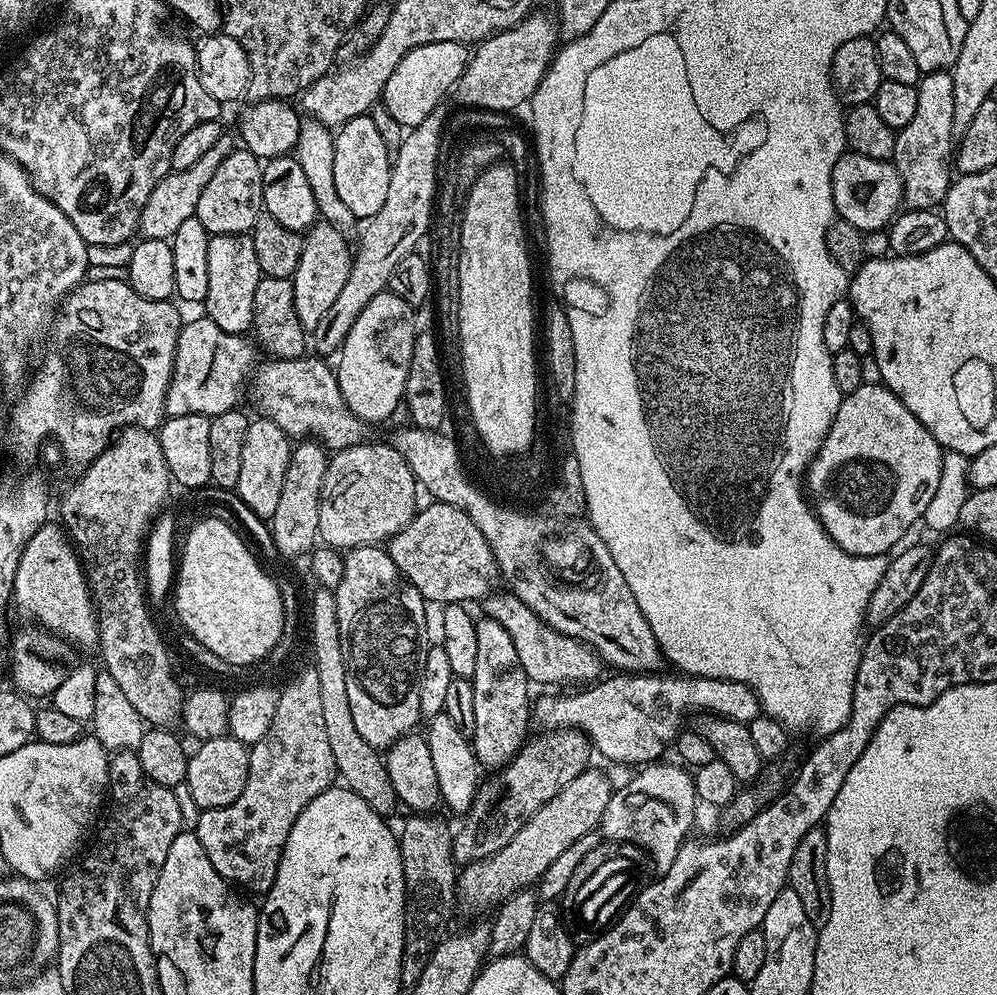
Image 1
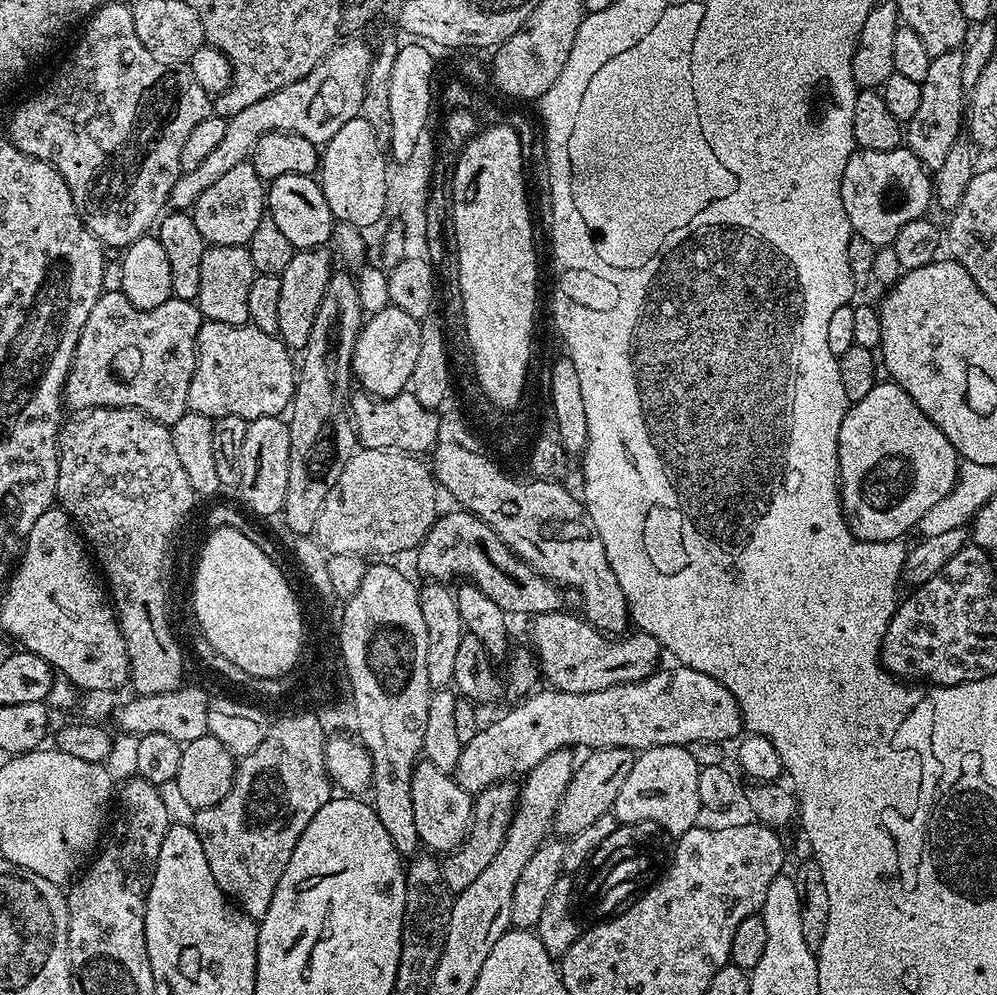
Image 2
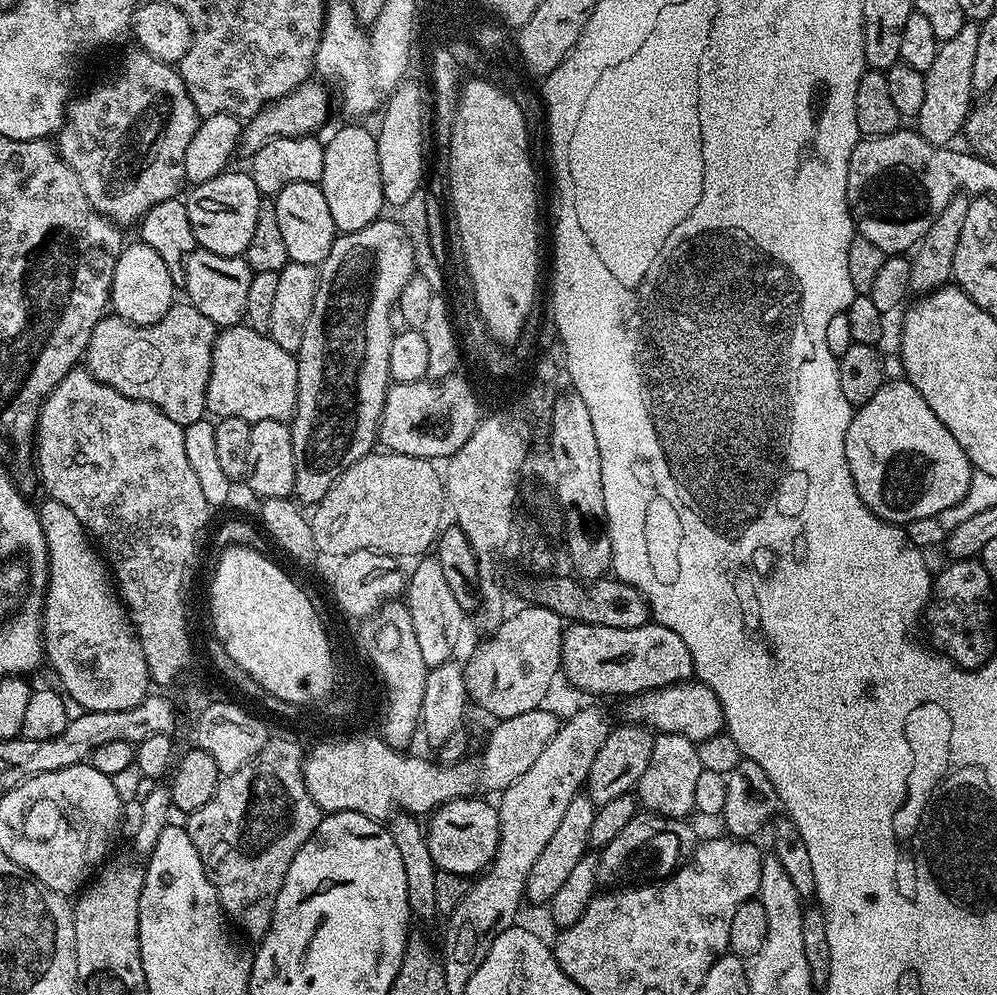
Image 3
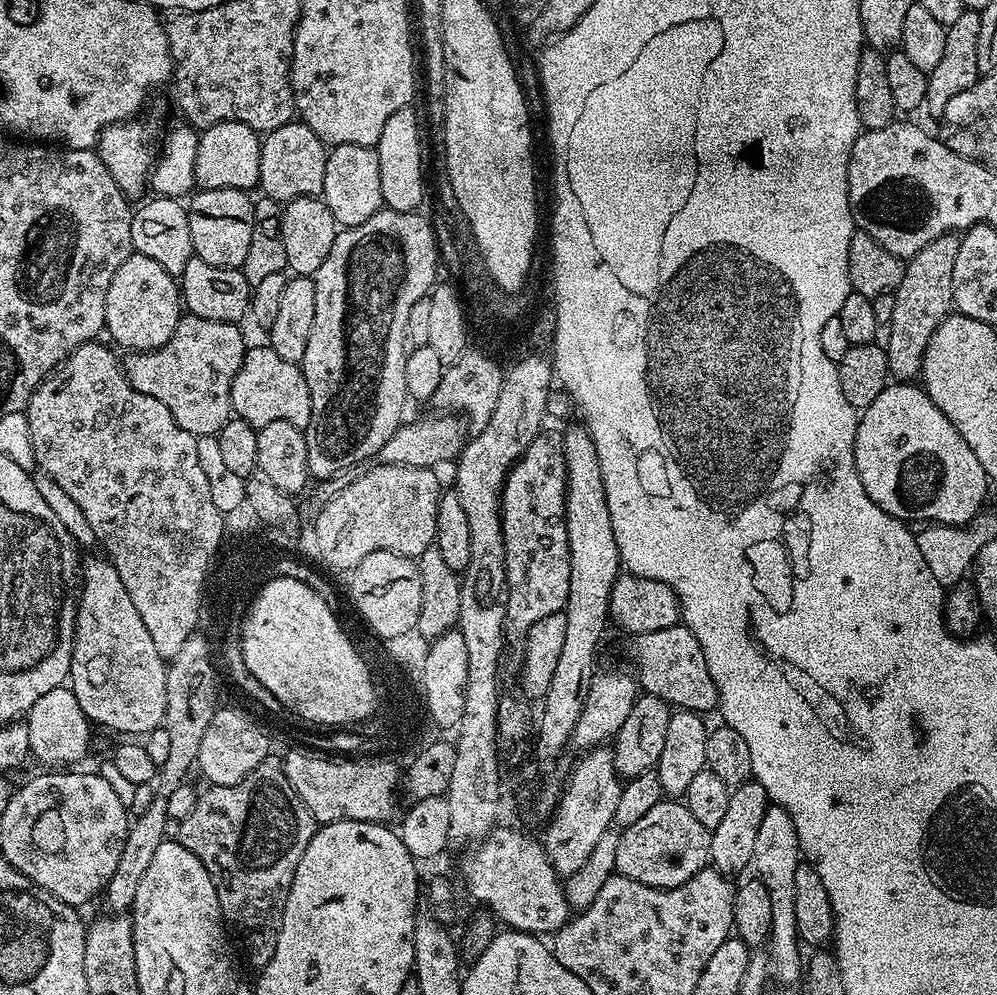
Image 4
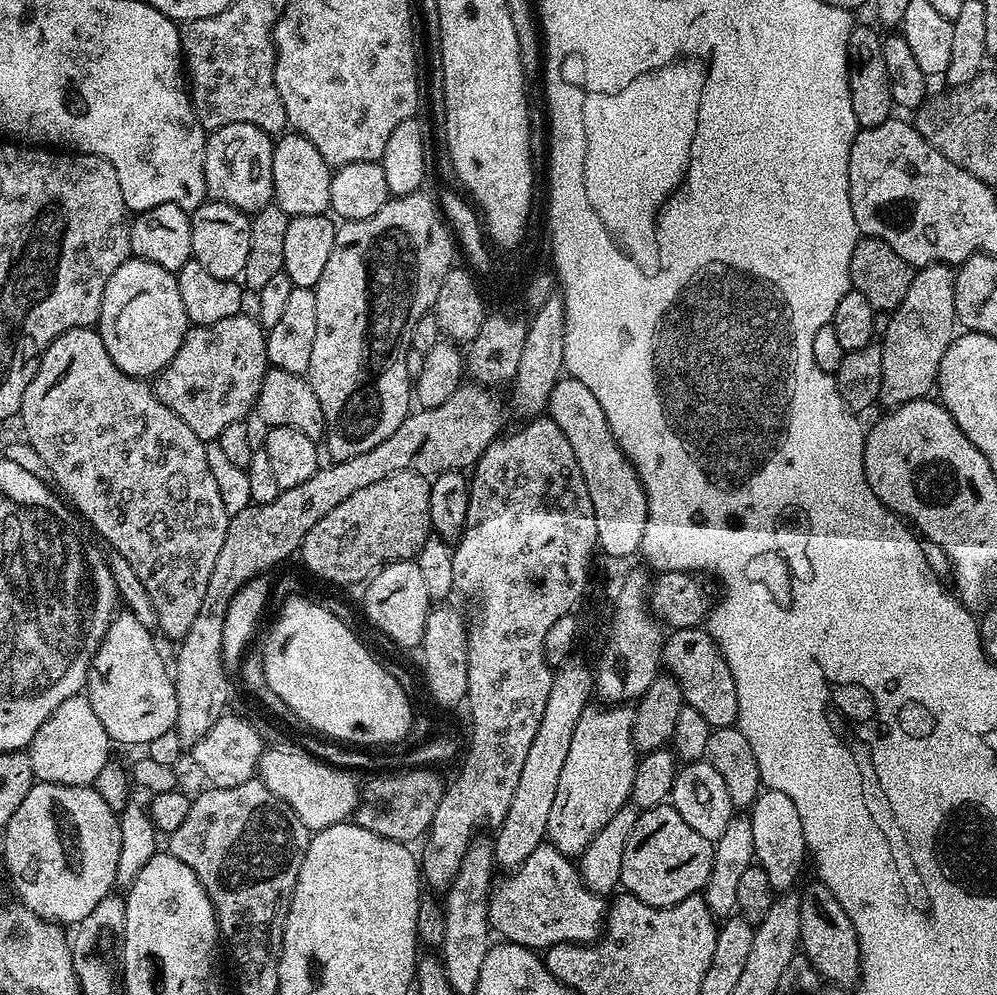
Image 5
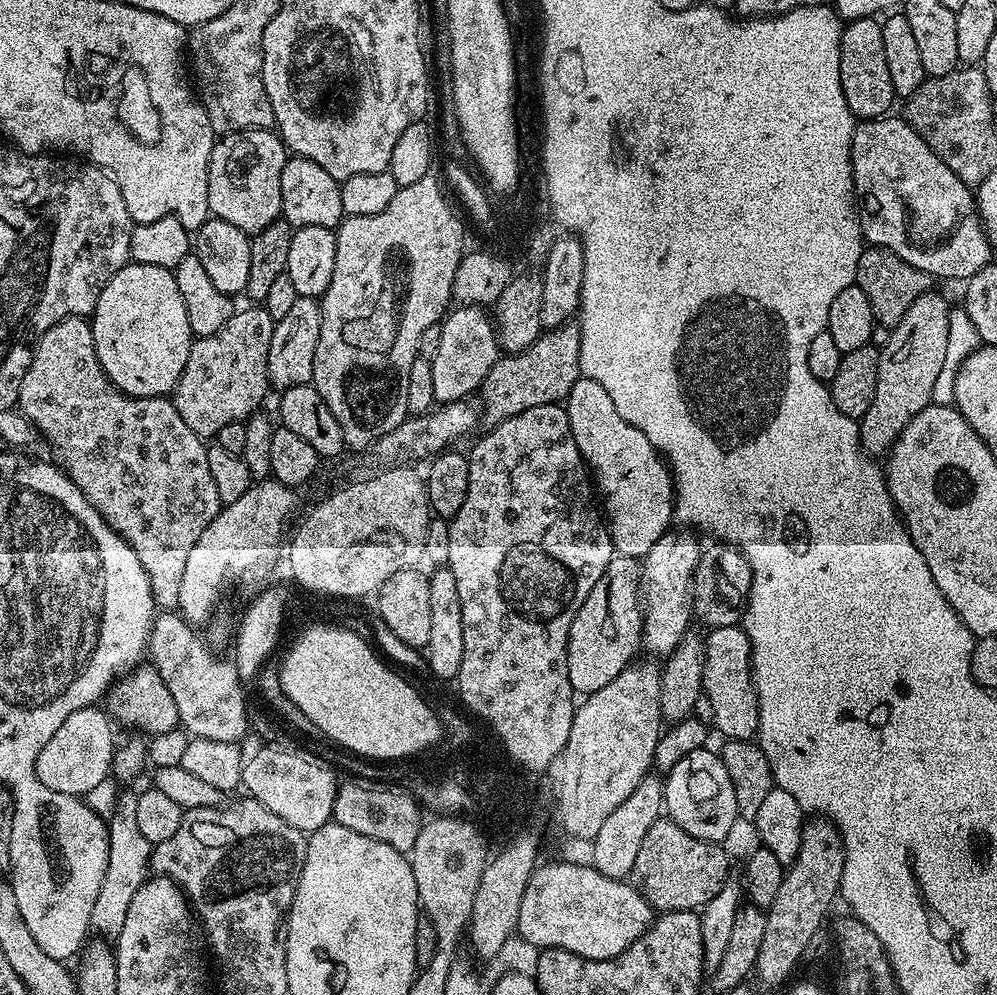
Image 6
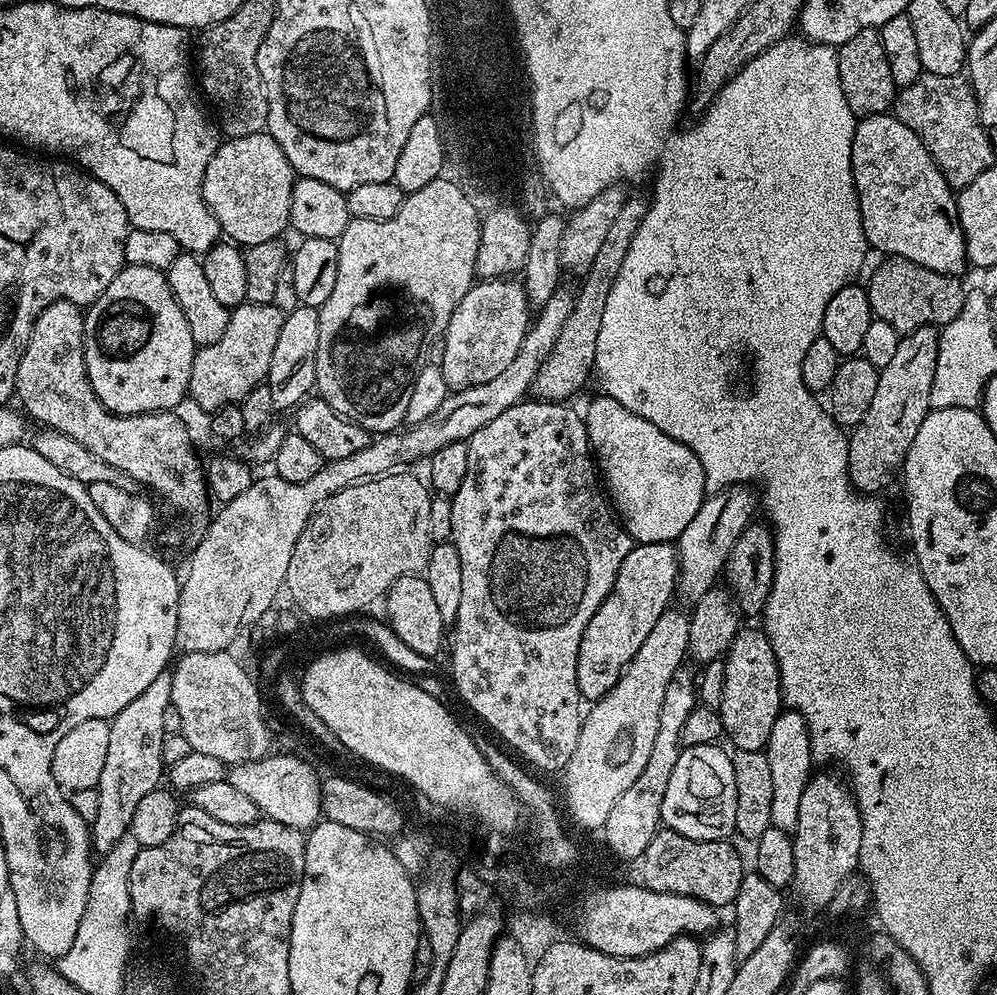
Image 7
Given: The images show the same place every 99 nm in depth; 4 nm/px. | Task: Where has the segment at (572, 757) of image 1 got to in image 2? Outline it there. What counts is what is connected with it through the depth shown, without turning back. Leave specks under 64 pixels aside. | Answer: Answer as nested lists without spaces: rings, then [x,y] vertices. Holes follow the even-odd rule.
[[[502,780],[492,787],[475,793],[472,801],[472,826],[468,829],[468,839],[454,852],[449,852],[440,860],[440,873],[446,886],[453,894],[466,890],[482,875],[482,870],[490,866],[490,861],[498,850],[502,850],[506,830],[516,812],[518,788],[512,780]]]

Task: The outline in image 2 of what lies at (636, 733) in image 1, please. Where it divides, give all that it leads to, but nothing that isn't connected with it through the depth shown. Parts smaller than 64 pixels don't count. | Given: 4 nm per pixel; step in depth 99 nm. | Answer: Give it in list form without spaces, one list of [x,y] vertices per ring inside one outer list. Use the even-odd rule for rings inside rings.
[[[676,666],[672,673],[657,670],[633,684],[606,686],[606,690],[594,690],[590,694],[547,691],[533,691],[525,695],[521,704],[514,705],[493,724],[488,724],[485,728],[483,725],[470,742],[462,745],[454,773],[454,779],[460,783],[462,790],[475,794],[502,780],[523,777],[531,768],[538,766],[542,758],[554,754],[559,748],[573,746],[572,744],[585,744],[585,749],[588,750],[631,748],[633,753],[639,754],[654,746],[687,746],[694,742],[723,745],[724,740],[735,741],[745,731],[744,719],[734,694],[730,694],[730,690],[722,686],[722,682],[710,678],[710,674],[702,674],[693,668]]]

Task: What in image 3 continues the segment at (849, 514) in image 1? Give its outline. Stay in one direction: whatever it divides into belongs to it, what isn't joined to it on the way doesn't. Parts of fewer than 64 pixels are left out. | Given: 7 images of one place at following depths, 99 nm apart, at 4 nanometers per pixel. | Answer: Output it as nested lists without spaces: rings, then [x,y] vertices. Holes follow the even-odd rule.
[[[907,378],[889,379],[870,398],[870,402],[859,405],[852,413],[852,421],[846,430],[846,462],[862,498],[872,513],[890,524],[908,526],[911,520],[924,520],[927,516],[937,518],[944,510],[958,505],[966,496],[973,474],[973,467],[966,458],[966,450],[958,446],[954,434],[938,422],[934,410],[926,406],[926,398],[914,390]]]

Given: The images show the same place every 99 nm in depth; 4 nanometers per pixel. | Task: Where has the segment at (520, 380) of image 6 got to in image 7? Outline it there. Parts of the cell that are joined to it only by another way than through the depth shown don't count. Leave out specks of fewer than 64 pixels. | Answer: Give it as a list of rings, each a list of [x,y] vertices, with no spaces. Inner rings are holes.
[[[632,194],[625,195],[624,205],[622,210],[618,210],[618,218],[614,218],[614,226],[610,226],[610,230],[606,233],[606,238],[602,242],[602,250],[598,250],[598,258],[594,258],[594,262],[590,262],[590,270],[583,273],[582,280],[584,280],[584,285],[581,286],[580,292],[575,295],[576,302],[574,304],[574,310],[570,314],[570,318],[566,320],[566,326],[562,326],[562,334],[558,334],[558,342],[554,342],[554,350],[546,358],[546,362],[542,362],[542,366],[538,370],[538,374],[534,378],[530,392],[535,399],[538,400],[550,400],[553,402],[568,402],[571,401],[571,396],[583,386],[588,380],[588,375],[591,377],[593,375],[594,369],[596,367],[596,351],[598,350],[598,330],[602,330],[602,313],[606,311],[606,297],[610,295],[610,286],[614,284],[614,278],[618,276],[618,270],[622,268],[622,262],[626,262],[626,250],[630,250],[630,242],[634,242],[634,234],[638,232],[638,226],[644,224],[644,218],[648,213],[648,206],[650,200],[647,195],[645,196],[632,196]]]

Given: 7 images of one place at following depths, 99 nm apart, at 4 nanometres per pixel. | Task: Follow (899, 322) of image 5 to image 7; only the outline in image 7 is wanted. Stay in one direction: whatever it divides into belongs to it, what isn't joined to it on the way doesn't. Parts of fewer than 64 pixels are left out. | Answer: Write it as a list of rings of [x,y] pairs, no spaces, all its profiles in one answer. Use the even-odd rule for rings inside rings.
[[[927,324],[901,335],[894,359],[880,369],[878,390],[870,401],[866,418],[851,429],[848,436],[848,477],[861,494],[880,494],[892,479],[901,475],[906,454],[918,434],[918,426],[932,408],[930,386],[934,386],[934,366],[938,366],[940,333]]]

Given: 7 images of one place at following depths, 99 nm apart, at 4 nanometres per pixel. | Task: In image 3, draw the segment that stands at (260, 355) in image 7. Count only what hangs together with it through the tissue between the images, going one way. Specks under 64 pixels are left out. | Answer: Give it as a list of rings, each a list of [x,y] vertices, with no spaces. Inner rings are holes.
[[[187,302],[173,303],[172,309],[157,324],[131,324],[121,316],[105,314],[90,334],[86,367],[98,382],[118,390],[118,394],[126,394],[126,398],[158,406],[162,414],[166,414],[166,418],[178,422],[181,426],[193,424],[206,416],[206,390],[210,382],[212,351],[217,335],[216,324]]]

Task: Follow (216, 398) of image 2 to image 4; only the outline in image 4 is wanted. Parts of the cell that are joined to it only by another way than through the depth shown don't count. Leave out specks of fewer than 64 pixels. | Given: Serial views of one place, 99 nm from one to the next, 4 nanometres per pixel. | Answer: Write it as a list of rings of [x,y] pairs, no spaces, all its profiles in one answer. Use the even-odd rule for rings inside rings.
[[[271,346],[264,348],[249,347],[244,354],[244,365],[232,383],[232,411],[237,417],[250,422],[253,428],[259,430],[262,426],[270,426],[270,422],[285,420],[301,430],[310,422],[312,407],[310,406],[310,386],[306,386],[306,378],[300,364],[286,362]]]

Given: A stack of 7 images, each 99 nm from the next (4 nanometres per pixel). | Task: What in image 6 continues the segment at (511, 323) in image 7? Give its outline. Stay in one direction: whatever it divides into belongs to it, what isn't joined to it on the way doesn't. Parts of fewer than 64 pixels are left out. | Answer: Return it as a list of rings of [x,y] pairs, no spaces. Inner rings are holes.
[[[456,306],[443,317],[438,354],[431,360],[433,398],[437,405],[453,404],[468,400],[479,389],[488,371],[496,365],[502,355],[494,320],[480,306]]]

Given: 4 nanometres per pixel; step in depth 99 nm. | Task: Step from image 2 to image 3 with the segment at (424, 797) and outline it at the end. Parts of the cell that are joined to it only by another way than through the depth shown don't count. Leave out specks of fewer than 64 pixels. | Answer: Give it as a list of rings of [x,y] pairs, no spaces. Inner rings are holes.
[[[476,799],[448,800],[431,813],[432,821],[427,821],[426,835],[430,846],[430,858],[434,858],[439,871],[449,872],[452,876],[476,878],[487,869],[492,859],[496,857],[496,847],[500,842],[500,813],[495,803],[487,804],[484,800]]]

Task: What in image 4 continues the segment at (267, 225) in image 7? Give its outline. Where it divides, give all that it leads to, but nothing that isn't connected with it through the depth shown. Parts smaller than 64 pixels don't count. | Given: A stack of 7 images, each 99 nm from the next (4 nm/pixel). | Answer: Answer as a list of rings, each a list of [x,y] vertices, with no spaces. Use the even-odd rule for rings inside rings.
[[[223,120],[199,133],[198,154],[196,155],[197,189],[222,190],[242,188],[252,190],[260,182],[261,133],[237,120]]]

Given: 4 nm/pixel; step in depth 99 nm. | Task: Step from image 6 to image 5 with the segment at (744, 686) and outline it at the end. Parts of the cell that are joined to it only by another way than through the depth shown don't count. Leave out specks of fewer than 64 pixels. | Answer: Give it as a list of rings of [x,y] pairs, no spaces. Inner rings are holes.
[[[703,627],[675,629],[665,639],[662,664],[667,675],[673,676],[678,682],[684,695],[685,705],[698,710],[698,714],[702,714],[702,718],[706,718],[706,722],[712,729],[730,728],[735,725],[738,714],[738,690],[734,690],[734,674],[730,674],[730,666],[726,666],[726,658],[712,641],[712,635],[709,632]]]

